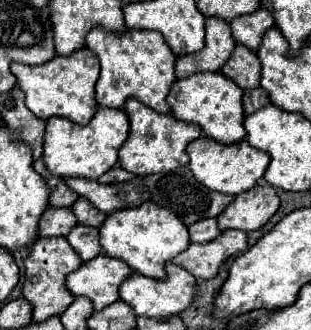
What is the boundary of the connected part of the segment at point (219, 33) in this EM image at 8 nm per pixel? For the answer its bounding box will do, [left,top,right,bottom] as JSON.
[176,16,236,78]

